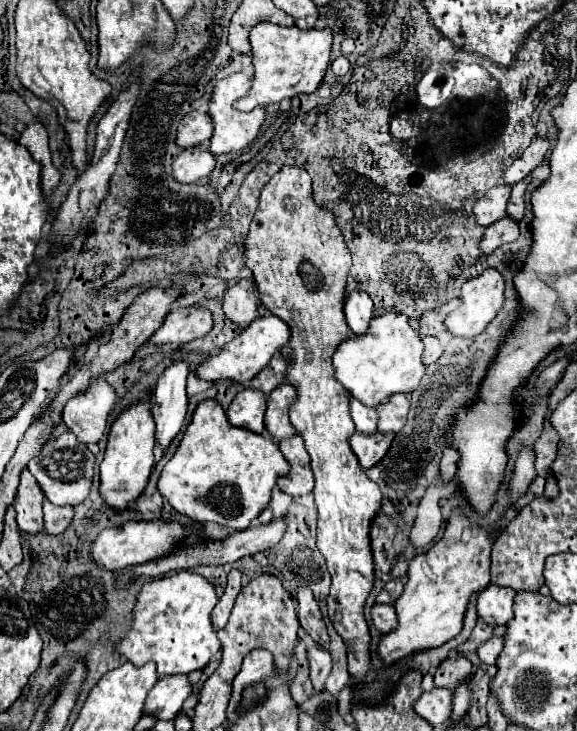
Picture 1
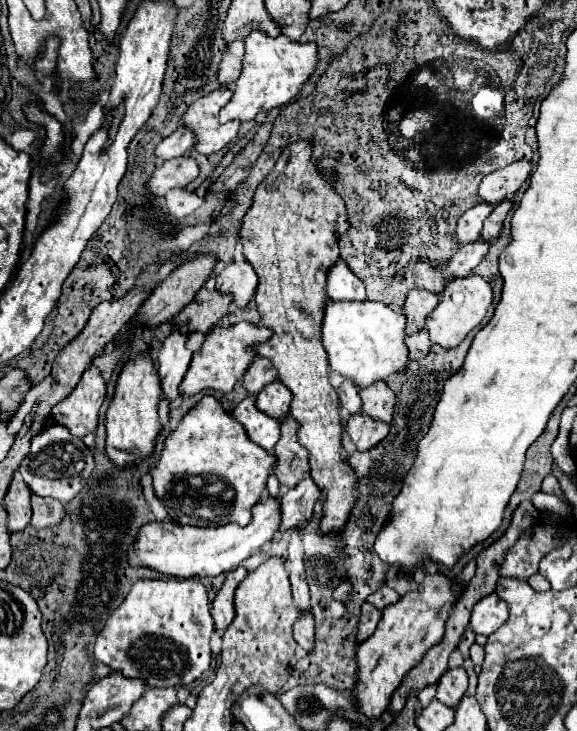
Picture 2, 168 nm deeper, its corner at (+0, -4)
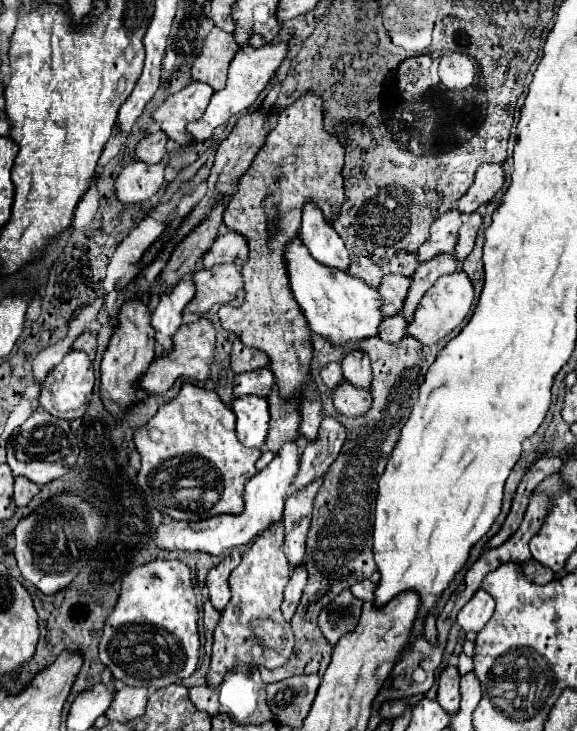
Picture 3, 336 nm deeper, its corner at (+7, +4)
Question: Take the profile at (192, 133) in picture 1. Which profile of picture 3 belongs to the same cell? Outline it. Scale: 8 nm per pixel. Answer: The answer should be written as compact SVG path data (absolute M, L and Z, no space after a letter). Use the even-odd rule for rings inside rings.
M161 130L145 136L139 144L137 144L137 150L135 150L137 158L147 162L147 164L157 164L165 158L167 154L167 136L163 136Z

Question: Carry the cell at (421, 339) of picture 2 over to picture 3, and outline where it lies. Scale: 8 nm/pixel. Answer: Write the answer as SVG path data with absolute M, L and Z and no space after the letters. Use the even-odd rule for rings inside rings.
M401 314L387 316L383 320L383 324L379 326L379 338L385 340L385 342L389 342L389 344L397 344L405 336L407 326L409 326L409 322Z

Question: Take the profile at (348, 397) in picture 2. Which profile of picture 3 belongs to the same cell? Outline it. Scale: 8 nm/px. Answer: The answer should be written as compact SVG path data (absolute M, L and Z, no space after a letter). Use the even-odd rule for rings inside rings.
M331 362L325 368L321 368L321 378L329 390L335 390L343 382L343 372L339 362Z

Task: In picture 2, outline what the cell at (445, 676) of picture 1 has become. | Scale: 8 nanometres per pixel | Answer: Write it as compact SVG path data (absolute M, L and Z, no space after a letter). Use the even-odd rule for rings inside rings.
M454 668L442 674L440 678L440 686L436 692L436 698L444 704L448 704L450 708L456 708L462 700L462 696L468 690L468 676L464 668Z

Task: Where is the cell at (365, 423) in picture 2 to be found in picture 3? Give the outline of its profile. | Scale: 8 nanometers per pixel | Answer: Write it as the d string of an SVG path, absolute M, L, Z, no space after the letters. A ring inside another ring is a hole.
M343 382L333 390L333 404L337 412L341 412L347 418L359 418L365 416L365 412L371 410L371 394L367 390L353 388L351 384Z

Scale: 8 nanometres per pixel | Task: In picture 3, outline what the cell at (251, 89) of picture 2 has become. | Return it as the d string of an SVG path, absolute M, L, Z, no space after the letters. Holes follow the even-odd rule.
M279 42L279 44L263 44L261 48L251 48L249 44L247 46L241 46L239 52L235 54L231 66L229 66L229 78L227 78L227 86L219 92L215 92L211 96L211 102L205 110L205 114L197 120L197 122L191 122L187 126L187 130L191 132L193 140L195 142L205 142L211 138L213 130L221 124L225 124L233 114L241 114L245 110L249 110L253 106L253 102L257 100L257 96L267 88L267 84L271 82L271 78L277 74L281 62L287 58L289 54L289 46Z

